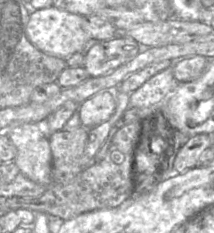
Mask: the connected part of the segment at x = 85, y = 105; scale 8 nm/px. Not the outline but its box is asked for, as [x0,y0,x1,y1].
[79,90,116,129]

